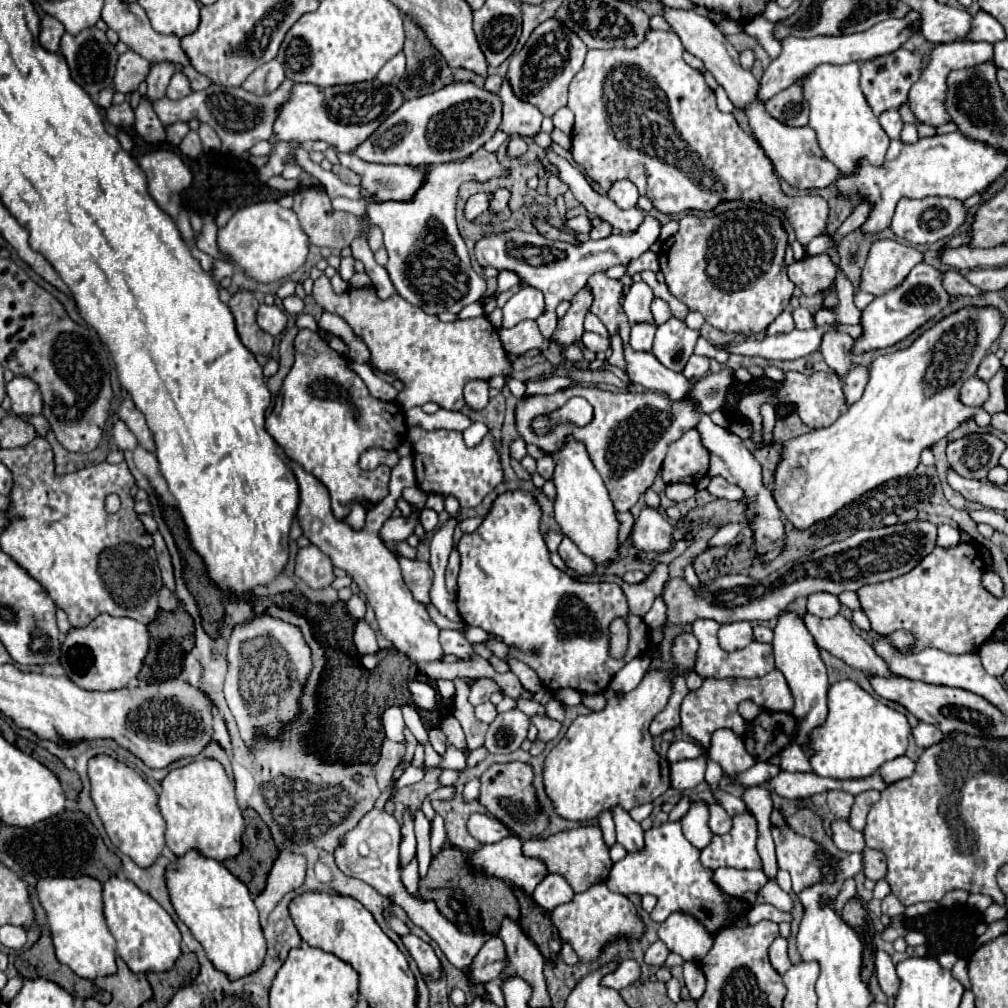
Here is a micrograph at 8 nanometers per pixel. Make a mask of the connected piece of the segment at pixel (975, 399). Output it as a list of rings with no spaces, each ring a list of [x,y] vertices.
[[[970,377],[962,387],[958,399],[968,407],[980,407],[988,399],[988,385],[978,377]]]

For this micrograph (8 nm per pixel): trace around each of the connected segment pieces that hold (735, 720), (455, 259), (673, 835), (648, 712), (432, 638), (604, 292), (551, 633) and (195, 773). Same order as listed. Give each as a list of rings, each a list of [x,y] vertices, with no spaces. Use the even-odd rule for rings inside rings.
[[[772,669],[764,677],[756,677],[756,679],[712,679],[712,677],[708,677],[708,679],[704,679],[700,689],[690,691],[684,697],[682,707],[680,707],[680,717],[682,717],[680,729],[686,735],[690,735],[696,743],[700,743],[704,749],[710,747],[712,733],[722,727],[734,731],[740,739],[744,739],[750,726],[736,711],[736,707],[740,701],[746,701],[746,699],[754,701],[764,711],[774,711],[774,713],[790,713],[792,705],[794,705],[788,683],[778,669]]]
[[[480,147],[476,153],[472,153],[468,159],[460,161],[460,163],[442,163],[436,165],[428,177],[426,183],[422,185],[422,189],[416,193],[416,197],[412,201],[388,201],[384,205],[368,205],[366,213],[370,217],[370,221],[374,225],[378,225],[384,233],[384,245],[388,251],[388,275],[396,287],[396,293],[400,297],[404,297],[408,303],[424,309],[430,315],[440,315],[442,311],[450,311],[450,313],[460,313],[462,307],[476,303],[478,299],[484,297],[486,291],[486,281],[472,269],[470,265],[470,257],[466,251],[466,245],[458,233],[456,227],[456,219],[454,219],[454,211],[456,211],[456,195],[458,195],[458,187],[462,181],[480,181],[486,183],[494,177],[506,177],[508,171],[498,163],[496,153],[486,151],[484,147]]]
[[[664,823],[652,827],[644,833],[646,845],[640,853],[628,853],[622,861],[614,863],[606,885],[610,891],[618,893],[638,893],[654,895],[658,899],[656,907],[650,913],[652,921],[664,921],[674,911],[686,911],[694,915],[710,933],[718,933],[722,927],[728,927],[736,915],[746,911],[744,901],[728,897],[712,883],[712,871],[700,865],[700,851],[688,845],[686,837],[680,833],[680,823]]]
[[[648,671],[642,683],[624,697],[616,697],[608,689],[604,693],[606,709],[576,717],[564,739],[546,755],[542,785],[562,819],[592,821],[616,805],[630,811],[632,807],[652,803],[670,787],[670,765],[652,749],[648,725],[668,703],[672,677],[672,673]]]
[[[410,455],[400,457],[396,467],[392,467],[392,479],[400,479],[400,489],[392,489],[392,493],[388,493],[374,509],[368,511],[366,527],[362,531],[354,531],[346,521],[334,519],[334,515],[330,511],[328,489],[324,489],[324,485],[314,475],[306,473],[300,465],[296,465],[292,461],[288,461],[288,463],[292,465],[292,471],[294,471],[294,475],[298,479],[298,487],[300,487],[300,505],[298,505],[296,517],[300,521],[304,537],[312,545],[316,545],[324,555],[328,555],[334,567],[344,569],[356,581],[360,591],[366,595],[368,605],[376,613],[380,633],[400,653],[404,653],[416,665],[418,663],[430,663],[430,661],[442,661],[444,651],[442,651],[440,641],[438,641],[438,633],[440,633],[438,625],[428,617],[426,607],[418,605],[418,601],[412,597],[410,589],[406,587],[406,583],[402,579],[396,555],[384,547],[384,543],[378,535],[382,523],[396,509],[396,501],[402,497],[402,489],[416,485],[412,457]]]
[[[594,273],[586,283],[594,295],[590,311],[606,325],[608,331],[630,331],[628,317],[620,305],[624,285],[618,279],[606,277],[606,273]]]
[[[526,491],[504,493],[494,501],[492,511],[474,533],[464,533],[456,549],[460,553],[458,613],[468,625],[482,627],[508,645],[508,653],[530,665],[548,691],[572,687],[584,695],[604,693],[612,677],[626,665],[624,659],[610,657],[610,623],[618,617],[628,621],[628,661],[648,651],[648,627],[642,617],[630,615],[622,589],[614,583],[586,585],[568,577],[550,563],[550,551],[540,533],[540,507]]]
[[[192,761],[188,767],[170,771],[162,781],[158,807],[166,821],[166,845],[176,857],[198,851],[200,855],[222,863],[242,851],[244,817],[236,803],[234,785],[218,761]]]

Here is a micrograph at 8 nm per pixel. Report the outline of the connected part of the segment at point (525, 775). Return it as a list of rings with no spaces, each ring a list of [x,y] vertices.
[[[502,763],[492,765],[482,777],[480,787],[480,803],[492,813],[496,819],[500,819],[506,827],[510,827],[514,833],[518,833],[522,839],[534,839],[546,829],[546,817],[538,811],[536,791],[532,787],[532,767],[526,763]]]

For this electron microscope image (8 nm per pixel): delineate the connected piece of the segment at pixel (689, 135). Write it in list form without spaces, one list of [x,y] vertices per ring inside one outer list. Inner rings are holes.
[[[652,31],[652,33],[648,33],[648,37],[646,37],[646,41],[644,41],[644,45],[638,45],[636,49],[590,49],[588,51],[588,55],[586,55],[586,61],[584,61],[584,67],[578,71],[578,75],[572,79],[572,85],[570,85],[570,95],[568,95],[568,109],[572,109],[572,113],[576,115],[576,125],[574,125],[574,131],[572,131],[572,155],[574,155],[574,161],[578,163],[578,165],[582,165],[584,167],[584,173],[592,179],[592,181],[596,181],[604,191],[608,191],[616,181],[620,181],[620,179],[628,179],[628,181],[632,181],[636,187],[638,187],[638,191],[640,191],[640,195],[646,195],[650,201],[652,201],[652,205],[654,205],[654,209],[656,211],[660,211],[660,213],[664,213],[664,215],[672,215],[672,213],[682,213],[682,211],[686,211],[686,209],[690,209],[690,211],[712,211],[716,205],[720,205],[720,203],[724,203],[724,201],[736,201],[736,199],[742,199],[742,201],[762,201],[762,203],[766,203],[766,205],[770,205],[770,207],[774,207],[774,209],[780,209],[780,211],[784,211],[784,215],[788,217],[788,221],[790,221],[790,225],[794,227],[794,231],[796,231],[796,239],[800,241],[800,245],[804,247],[804,251],[806,251],[806,247],[808,247],[808,243],[814,239],[814,237],[818,237],[818,235],[824,235],[826,233],[826,225],[828,225],[828,213],[830,213],[830,207],[828,207],[828,203],[826,203],[826,199],[824,197],[820,197],[820,195],[806,195],[806,197],[790,197],[790,195],[786,195],[784,191],[782,191],[782,187],[780,187],[780,179],[778,179],[778,175],[776,175],[776,171],[774,171],[774,165],[772,165],[772,161],[766,157],[766,153],[764,153],[764,149],[758,145],[758,141],[752,137],[752,135],[748,135],[746,131],[742,131],[740,127],[738,127],[738,123],[736,123],[736,119],[734,119],[734,115],[732,113],[722,113],[718,107],[716,107],[716,97],[714,97],[714,91],[706,85],[706,81],[704,81],[704,77],[702,77],[702,73],[700,71],[696,71],[696,69],[692,69],[690,65],[686,65],[686,61],[682,59],[682,53],[684,53],[684,47],[682,47],[682,41],[680,41],[680,37],[676,35],[676,33],[668,33],[668,31]]]

